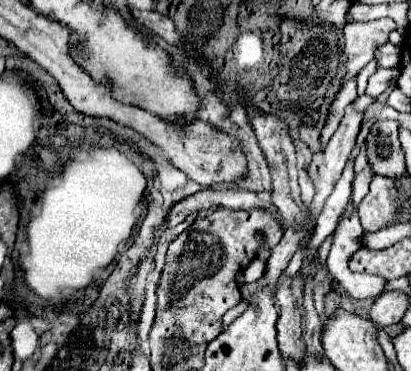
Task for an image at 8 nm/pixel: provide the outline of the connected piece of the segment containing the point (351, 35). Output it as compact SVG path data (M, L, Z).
M379 18L373 22L365 22L365 24L347 24L345 26L345 54L347 54L347 76L345 80L349 80L351 76L357 76L359 70L371 62L375 58L375 48L383 42L389 42L389 34L395 30L395 22L391 18Z

